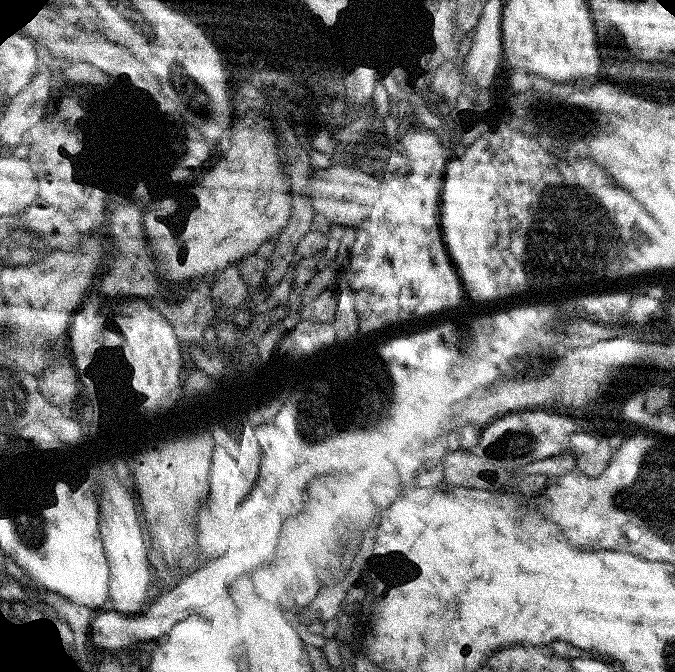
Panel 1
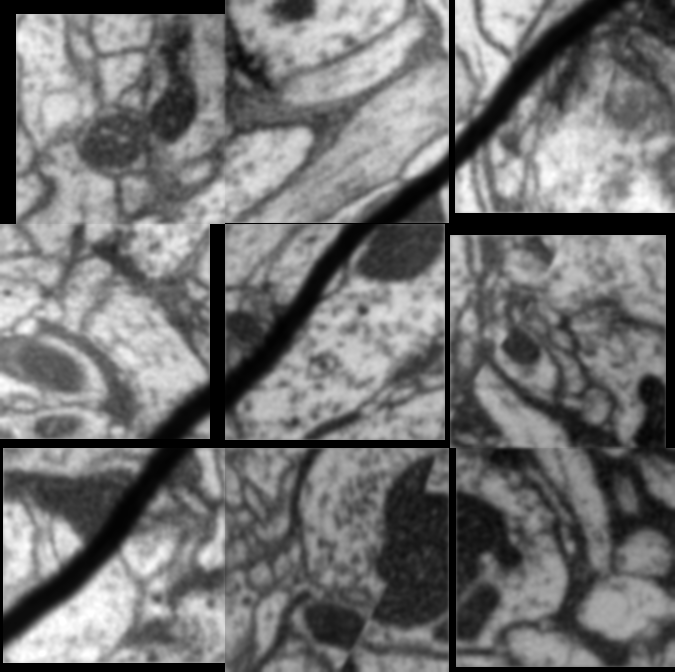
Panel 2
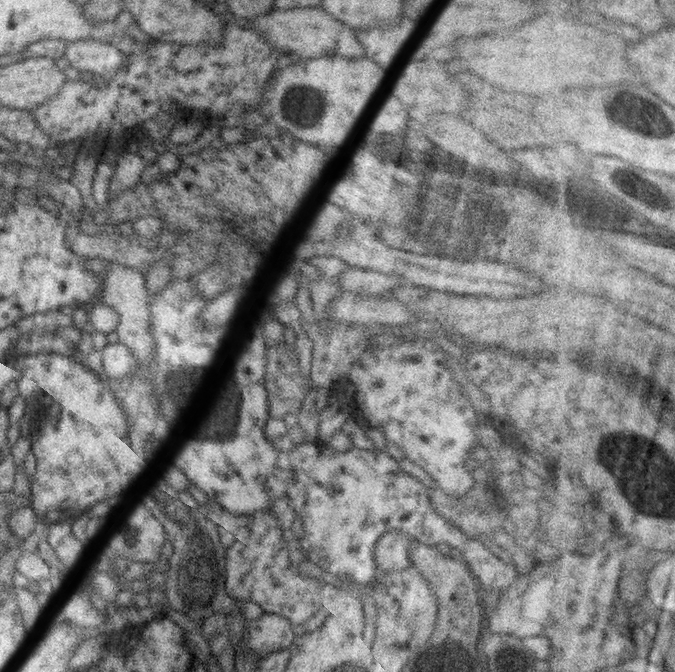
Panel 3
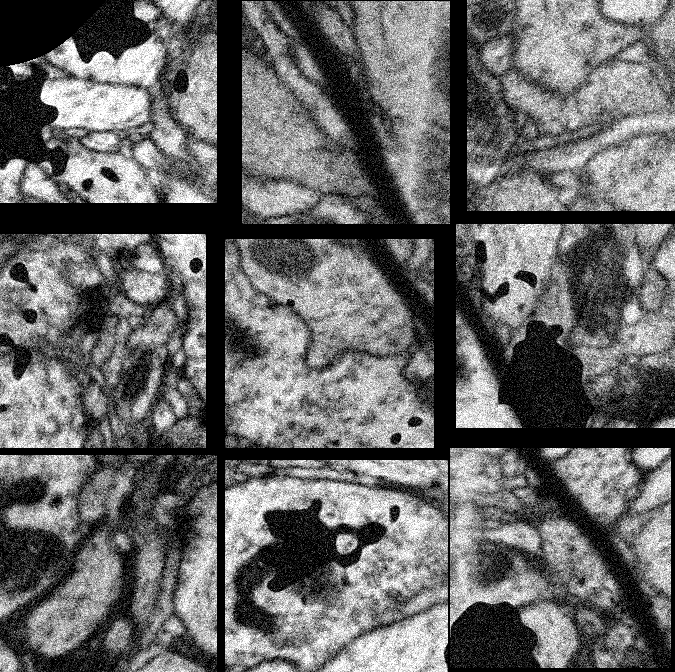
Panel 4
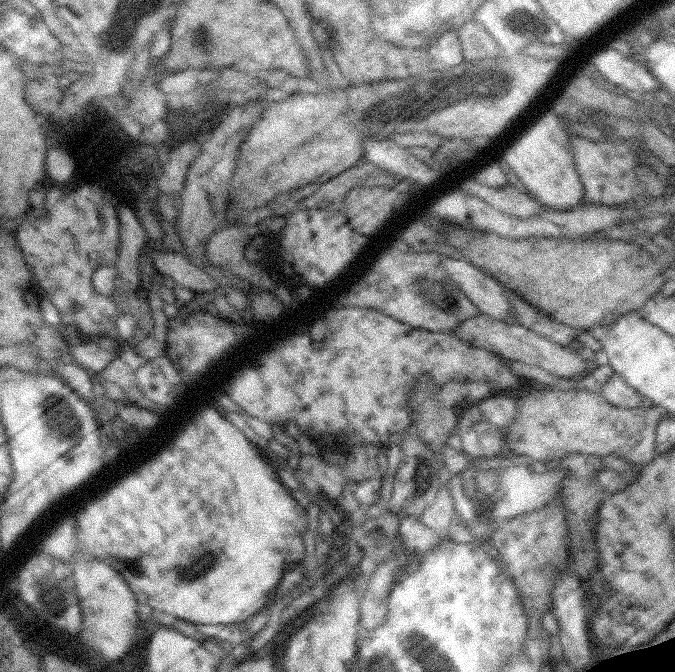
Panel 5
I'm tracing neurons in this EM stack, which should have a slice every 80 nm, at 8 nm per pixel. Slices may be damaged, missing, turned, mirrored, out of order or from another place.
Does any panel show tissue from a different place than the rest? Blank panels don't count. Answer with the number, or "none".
3

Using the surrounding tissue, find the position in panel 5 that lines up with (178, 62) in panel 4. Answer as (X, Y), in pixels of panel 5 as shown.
(633, 286)

